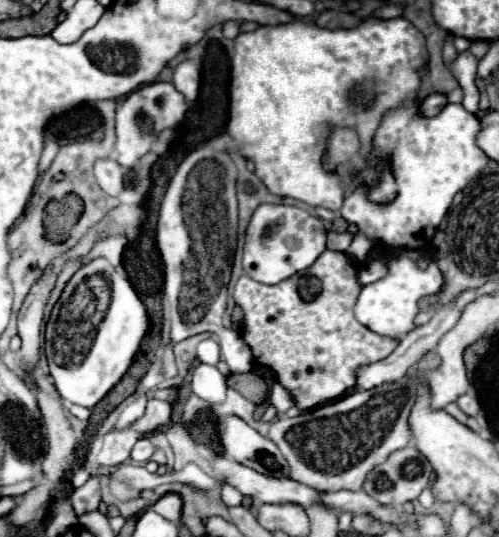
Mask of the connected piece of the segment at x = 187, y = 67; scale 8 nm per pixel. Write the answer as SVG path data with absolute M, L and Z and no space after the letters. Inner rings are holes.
M184 60L176 70L174 70L174 88L184 94L186 102L194 102L198 96L198 86L200 86L200 72L194 66L194 62Z

